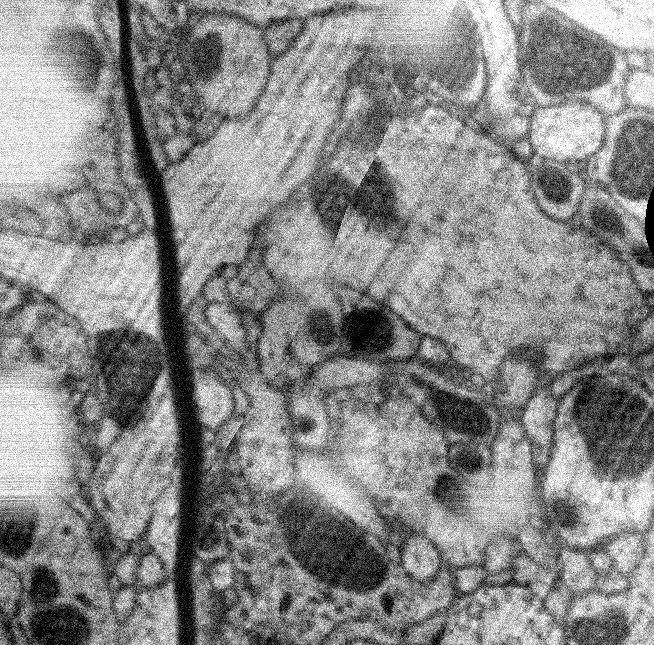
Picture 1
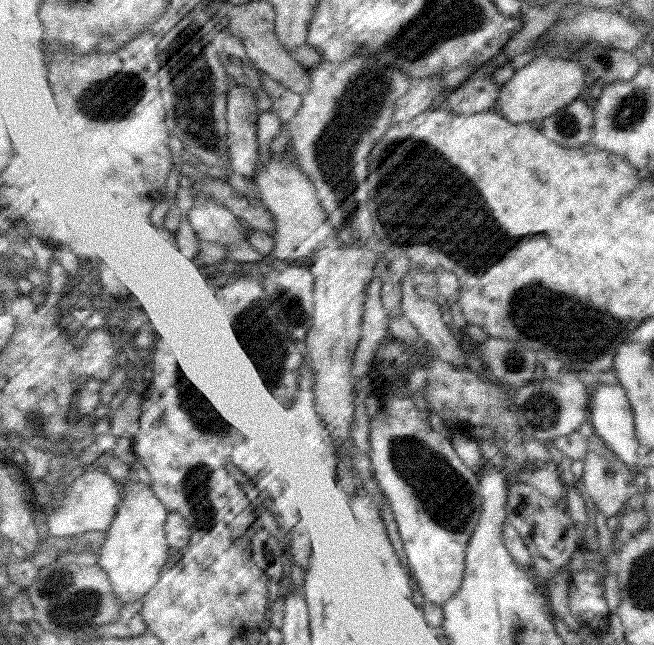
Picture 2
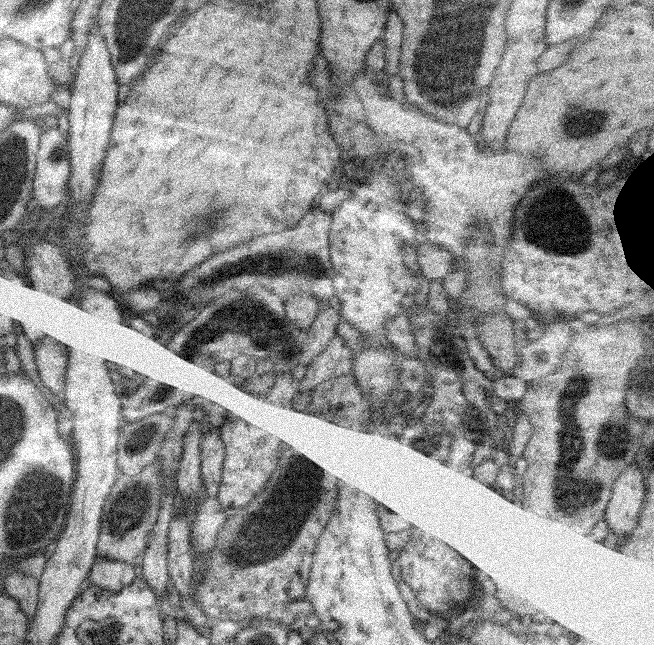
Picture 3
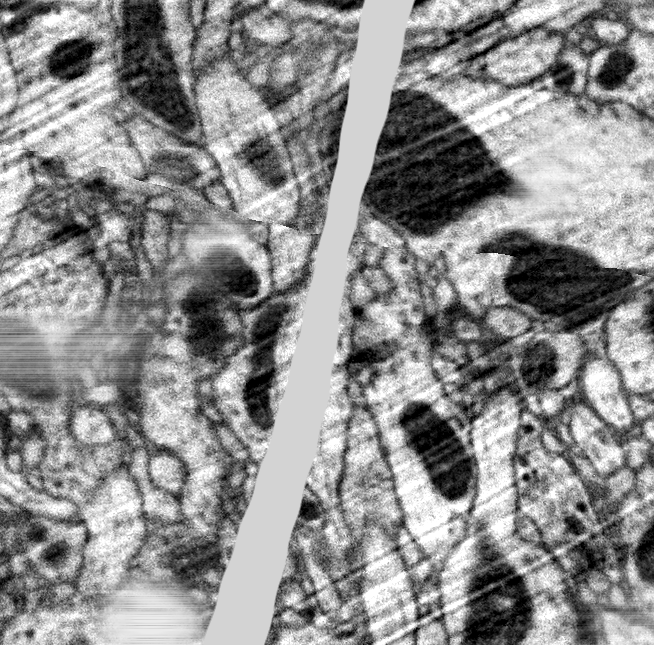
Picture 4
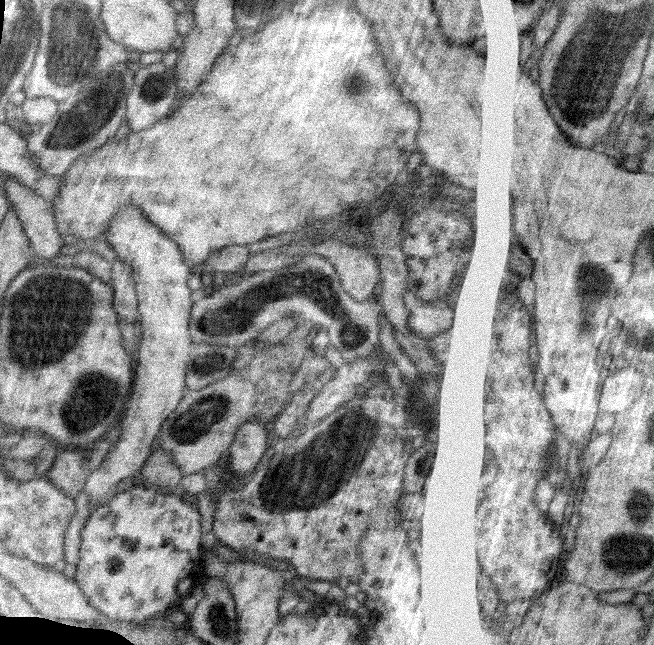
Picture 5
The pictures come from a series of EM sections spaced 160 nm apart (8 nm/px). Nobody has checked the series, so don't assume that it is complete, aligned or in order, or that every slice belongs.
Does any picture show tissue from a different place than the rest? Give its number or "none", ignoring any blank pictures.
none

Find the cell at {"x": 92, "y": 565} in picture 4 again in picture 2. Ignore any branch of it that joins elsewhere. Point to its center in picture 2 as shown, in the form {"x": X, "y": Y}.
{"x": 136, "y": 550}

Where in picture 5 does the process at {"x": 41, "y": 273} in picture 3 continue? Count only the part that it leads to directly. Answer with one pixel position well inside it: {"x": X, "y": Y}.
{"x": 158, "y": 273}

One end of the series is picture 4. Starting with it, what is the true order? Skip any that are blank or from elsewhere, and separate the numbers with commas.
4, 2, 1, 5, 3

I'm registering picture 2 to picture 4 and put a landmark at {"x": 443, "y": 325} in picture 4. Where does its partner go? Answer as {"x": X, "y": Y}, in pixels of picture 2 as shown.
{"x": 444, "y": 361}

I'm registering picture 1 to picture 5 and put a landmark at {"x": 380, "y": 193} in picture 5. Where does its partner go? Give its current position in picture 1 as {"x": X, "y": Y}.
{"x": 272, "y": 295}

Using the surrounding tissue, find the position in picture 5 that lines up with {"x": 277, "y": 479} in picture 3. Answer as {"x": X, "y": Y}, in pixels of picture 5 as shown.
{"x": 336, "y": 428}

